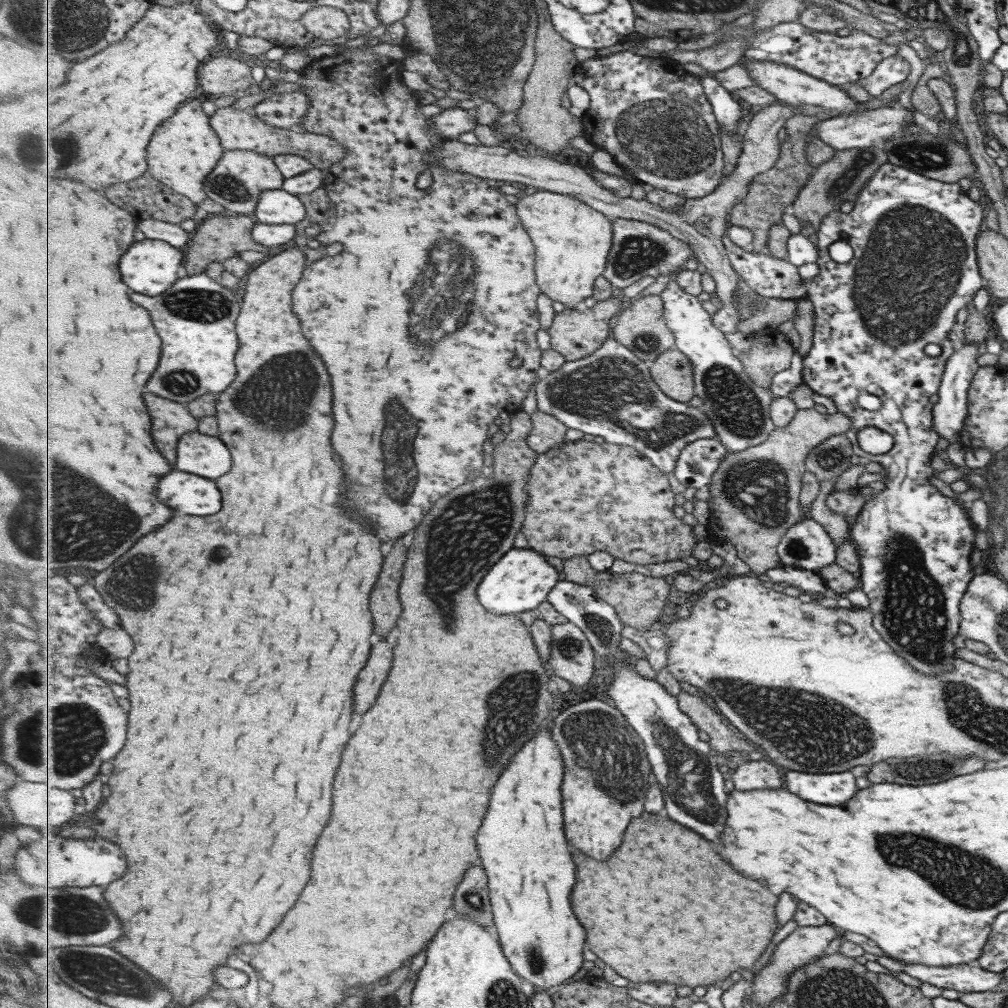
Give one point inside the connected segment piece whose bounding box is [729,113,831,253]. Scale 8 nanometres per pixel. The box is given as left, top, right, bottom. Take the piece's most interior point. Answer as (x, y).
(770, 194)

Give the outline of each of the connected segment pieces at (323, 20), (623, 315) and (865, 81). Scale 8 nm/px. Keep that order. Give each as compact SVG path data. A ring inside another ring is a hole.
M323 5L304 14L302 24L318 38L333 39L349 32L349 18L343 9Z
M661 295L644 296L627 303L615 317L613 334L646 363L653 363L663 352L671 351L676 346L676 336L665 319L665 301Z
M898 55L889 56L877 64L872 74L859 79L859 86L872 97L879 96L885 88L904 82L909 74L909 64Z

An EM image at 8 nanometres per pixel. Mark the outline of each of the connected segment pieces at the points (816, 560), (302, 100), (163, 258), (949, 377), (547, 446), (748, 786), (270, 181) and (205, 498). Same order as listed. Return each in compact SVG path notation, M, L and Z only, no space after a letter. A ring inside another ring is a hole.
M809 517L788 530L778 552L783 565L814 572L836 560L836 546L827 530Z
M301 91L270 93L253 106L253 112L267 123L285 129L300 129L311 107L309 94Z
M143 239L143 242L133 244L133 248L129 248L129 254L125 254L125 260L121 260L121 274L135 292L159 296L179 280L179 274L183 274L183 266L183 252L177 247L163 240Z
M962 344L955 347L953 354L947 358L944 371L940 378L940 383L937 389L939 400L932 405L931 420L932 430L937 434L939 439L942 439L947 444L958 443L962 431L964 417L967 413L967 396L966 392L971 382L971 378L978 366L975 359L982 350L982 345L977 344Z
M538 410L533 412L531 416L534 428L528 437L528 443L539 454L549 452L557 444L561 444L566 440L569 429L555 416Z
M769 758L747 761L731 768L734 788L743 792L785 786L784 769Z
M225 150L223 158L205 179L205 192L209 199L225 209L239 215L249 215L256 211L263 191L281 189L284 182L284 173L272 157L250 150Z
M173 470L169 476L165 476L165 480L161 480L157 496L161 496L169 508L181 514L209 516L221 510L221 492L217 484L189 472Z

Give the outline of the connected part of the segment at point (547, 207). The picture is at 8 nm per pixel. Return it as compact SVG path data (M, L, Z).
M547 190L532 191L516 204L521 221L536 244L536 279L543 293L554 301L563 302L569 309L582 307L583 300L594 296L596 280L604 274L612 251L614 231L613 218L593 208L592 205L577 201L575 197L556 194Z

